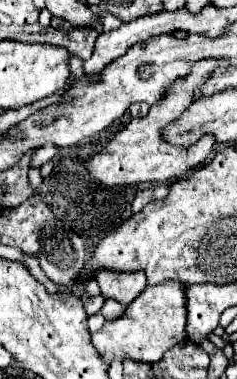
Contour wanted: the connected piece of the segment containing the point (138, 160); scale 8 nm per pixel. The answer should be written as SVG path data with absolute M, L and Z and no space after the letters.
M207 57L205 61L195 61L189 77L181 77L181 81L173 81L173 85L165 89L161 101L157 105L151 105L145 117L131 119L129 125L123 131L119 131L101 153L91 157L87 169L91 171L93 179L105 187L129 185L141 181L177 181L183 177L187 169L193 169L199 163L203 163L211 155L211 149L215 145L213 137L201 137L201 141L189 145L189 149L181 149L177 145L169 145L167 141L163 141L161 129L165 129L165 125L171 125L197 99L199 85L203 85L207 77L213 75L213 69L217 65L221 65L221 61L213 61L213 57Z

